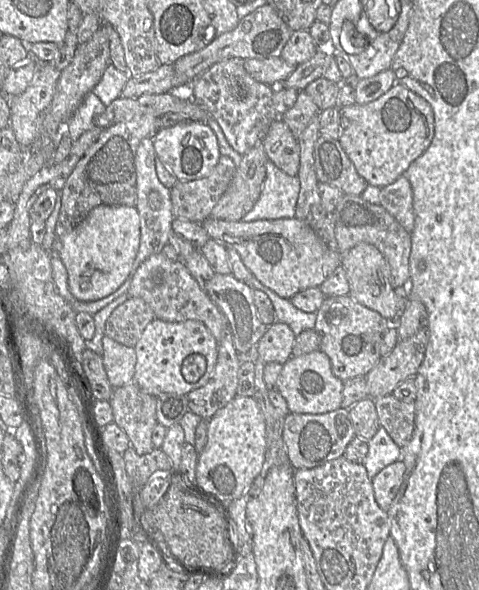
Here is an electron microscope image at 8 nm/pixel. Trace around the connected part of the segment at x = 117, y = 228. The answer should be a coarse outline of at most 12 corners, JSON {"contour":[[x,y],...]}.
{"contour":[[101,204],[54,252],[71,293],[95,301],[134,272],[135,207]]}

